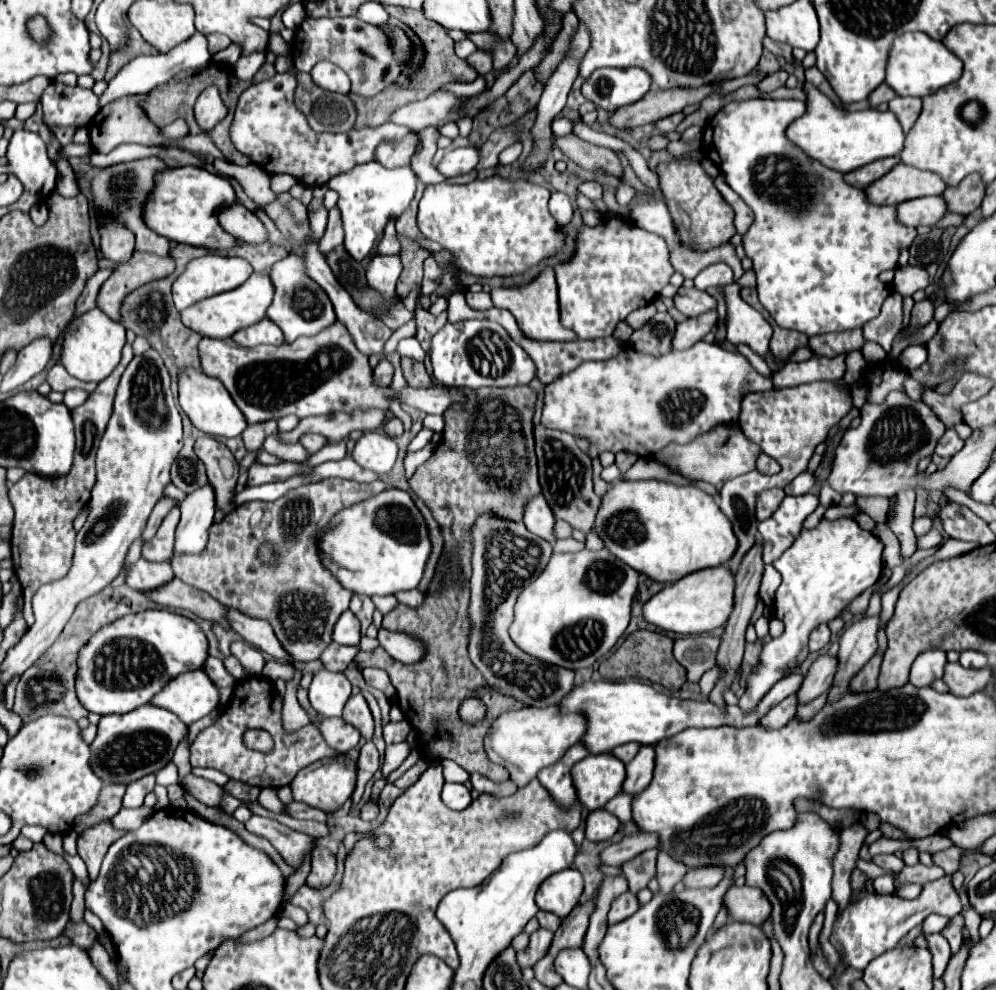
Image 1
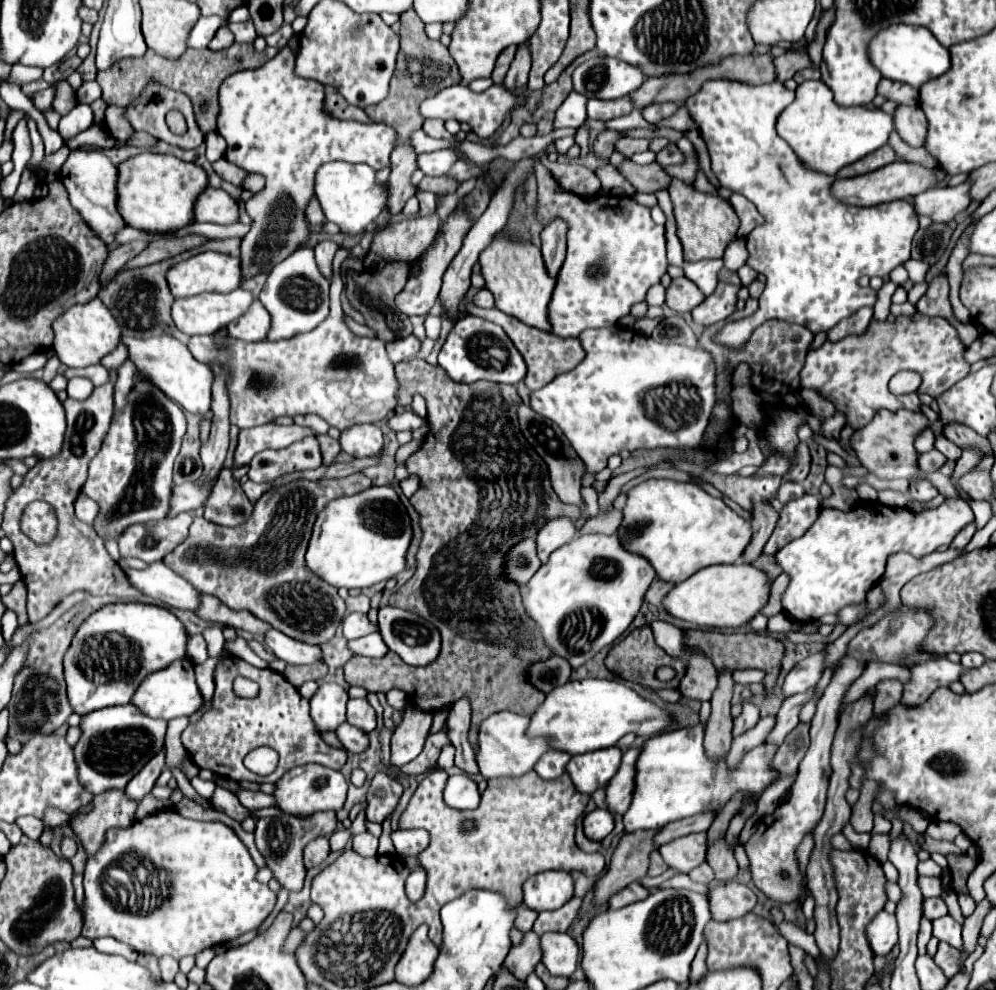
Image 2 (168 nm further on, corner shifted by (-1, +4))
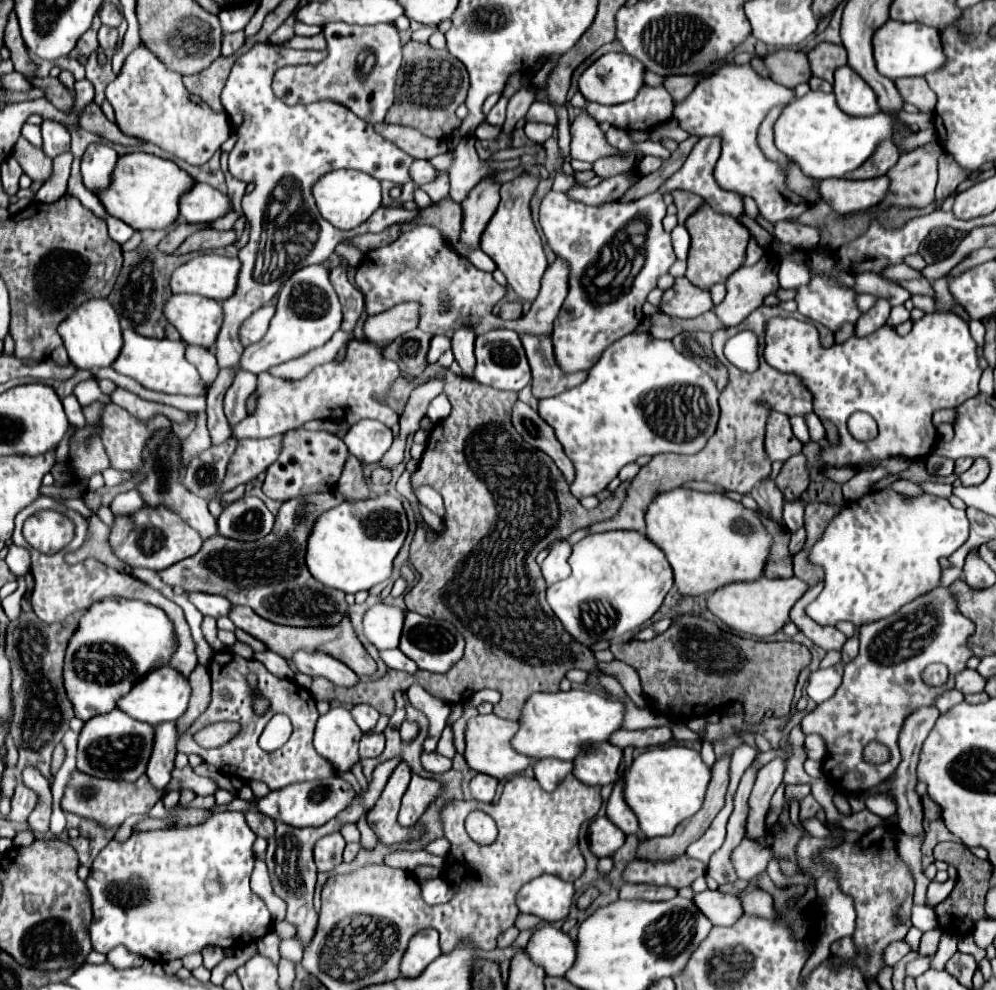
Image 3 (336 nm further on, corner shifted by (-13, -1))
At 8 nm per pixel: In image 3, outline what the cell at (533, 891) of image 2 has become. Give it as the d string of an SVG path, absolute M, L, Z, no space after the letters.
M541 875L539 879L523 885L517 901L521 913L533 913L543 921L553 923L567 919L575 903L575 887L559 877Z

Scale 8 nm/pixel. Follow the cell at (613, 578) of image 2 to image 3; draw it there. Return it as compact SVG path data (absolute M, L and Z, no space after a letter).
M607 531L607 533L591 533L579 543L573 545L573 553L569 557L571 575L555 585L547 587L547 603L551 605L557 619L563 623L565 631L581 645L593 647L603 639L613 639L623 633L629 633L649 621L657 609L661 607L667 591L673 585L673 571L667 563L663 551L653 545L639 531Z

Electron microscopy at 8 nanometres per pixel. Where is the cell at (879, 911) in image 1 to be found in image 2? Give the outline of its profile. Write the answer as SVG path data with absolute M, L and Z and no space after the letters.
M885 910L879 912L867 928L867 938L877 956L887 956L897 944L897 918Z

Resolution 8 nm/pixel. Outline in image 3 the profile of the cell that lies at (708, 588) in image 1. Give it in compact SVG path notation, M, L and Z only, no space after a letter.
M763 575L755 581L727 583L715 589L713 593L705 595L705 601L707 601L707 609L731 629L747 633L747 635L755 635L755 637L769 637L785 625L785 621L789 619L791 607L807 589L809 589L807 583L797 577L769 579Z

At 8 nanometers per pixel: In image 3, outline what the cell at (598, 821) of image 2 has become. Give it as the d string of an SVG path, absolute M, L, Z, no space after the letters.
M597 817L589 825L589 845L597 857L613 855L625 843L625 833L607 817Z

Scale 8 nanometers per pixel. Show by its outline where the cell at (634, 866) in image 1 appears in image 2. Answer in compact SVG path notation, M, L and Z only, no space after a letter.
M653 852L651 854L651 866L649 866L649 876L659 876L663 870L667 870L667 864L665 860L659 856L659 852Z

